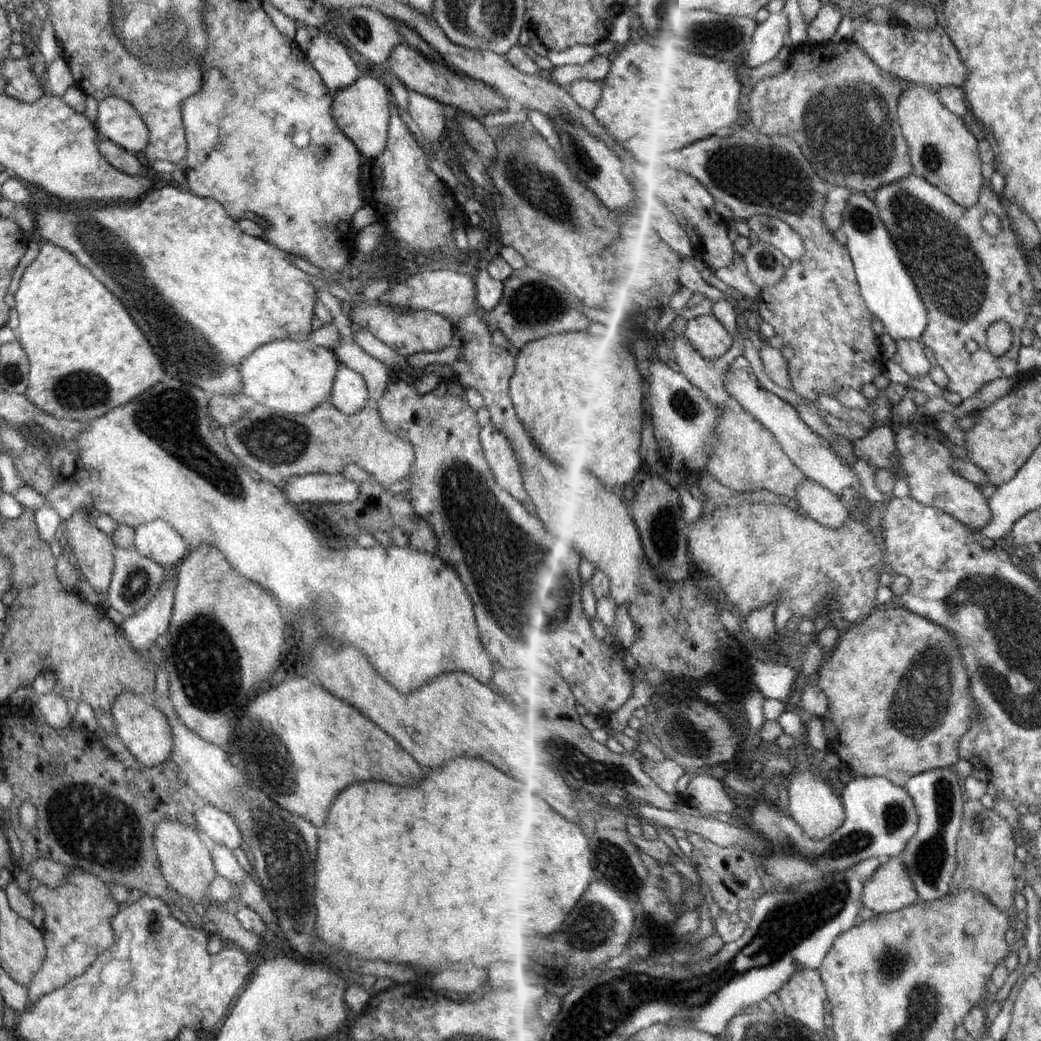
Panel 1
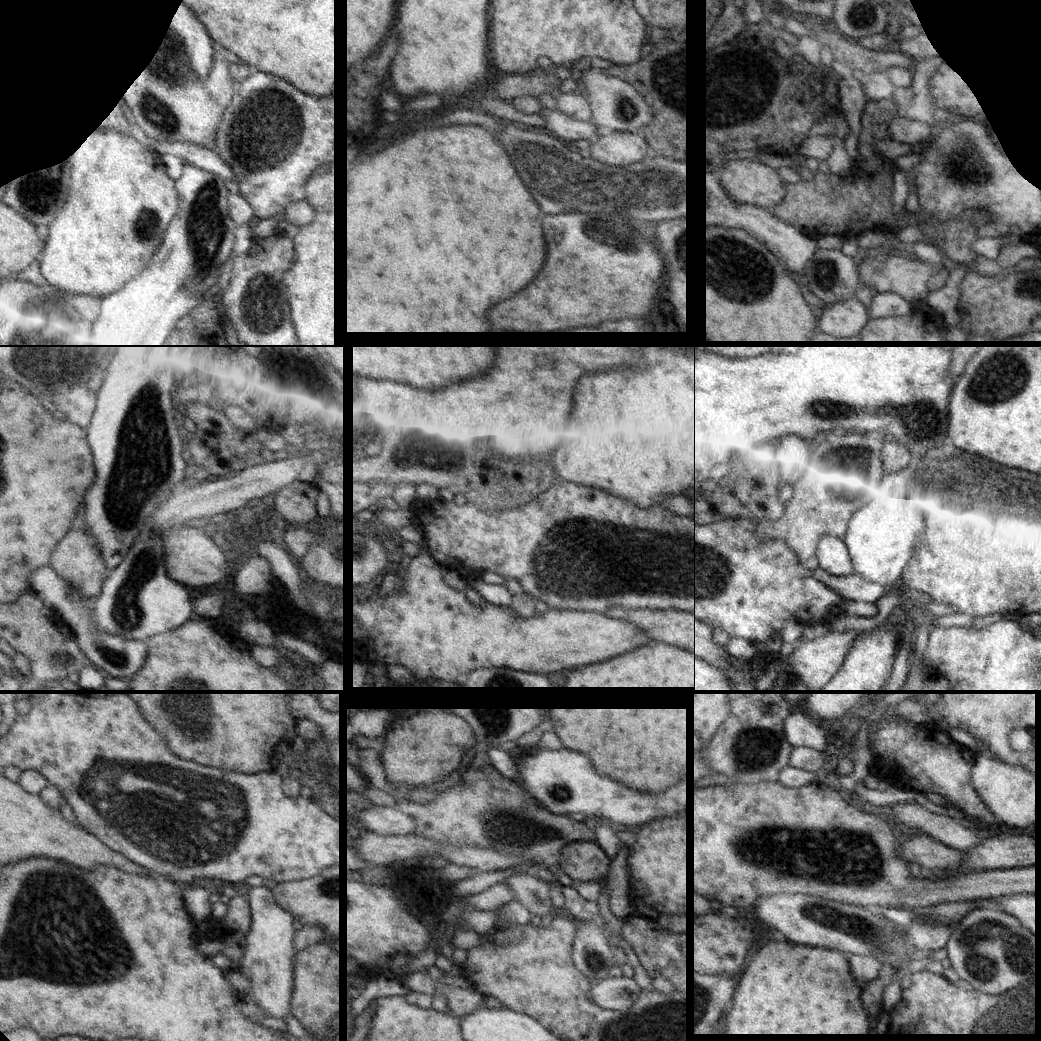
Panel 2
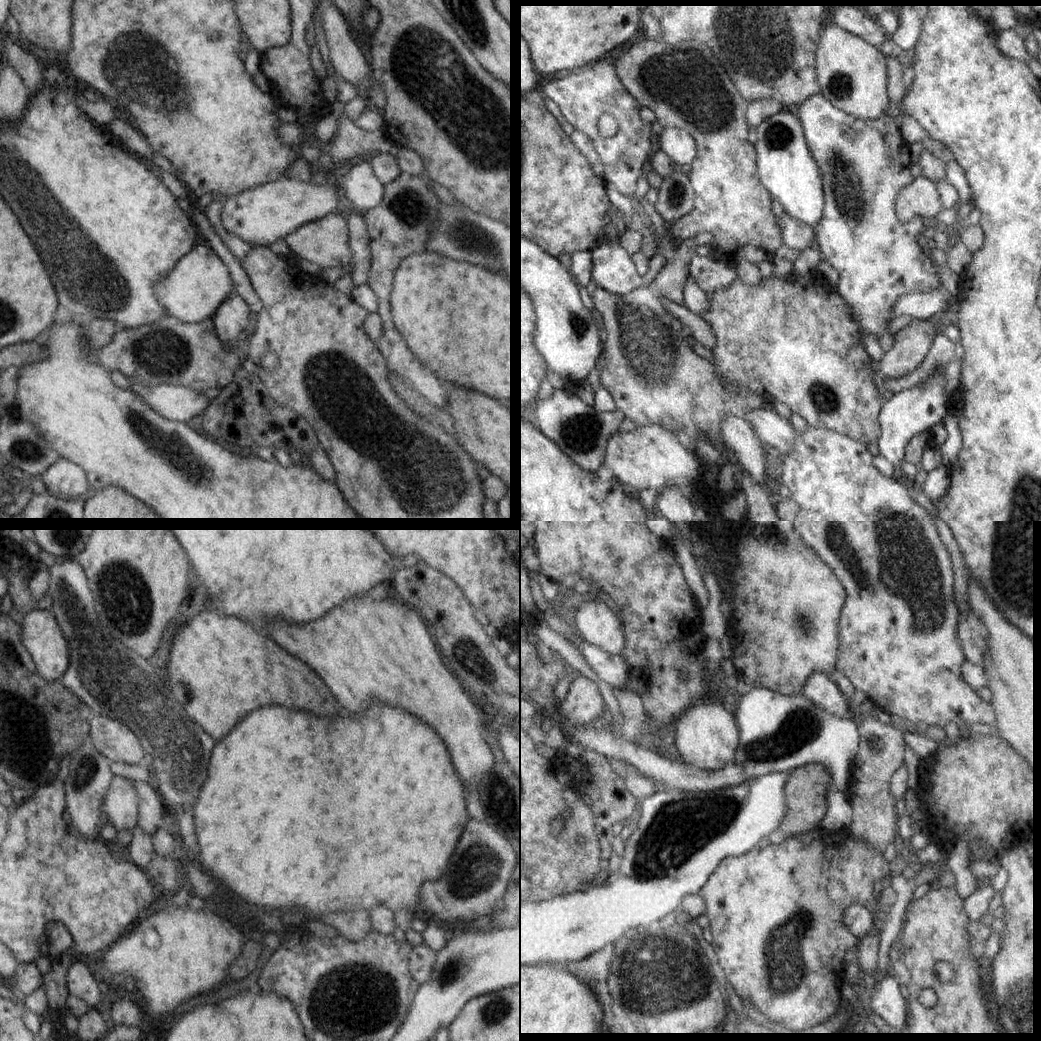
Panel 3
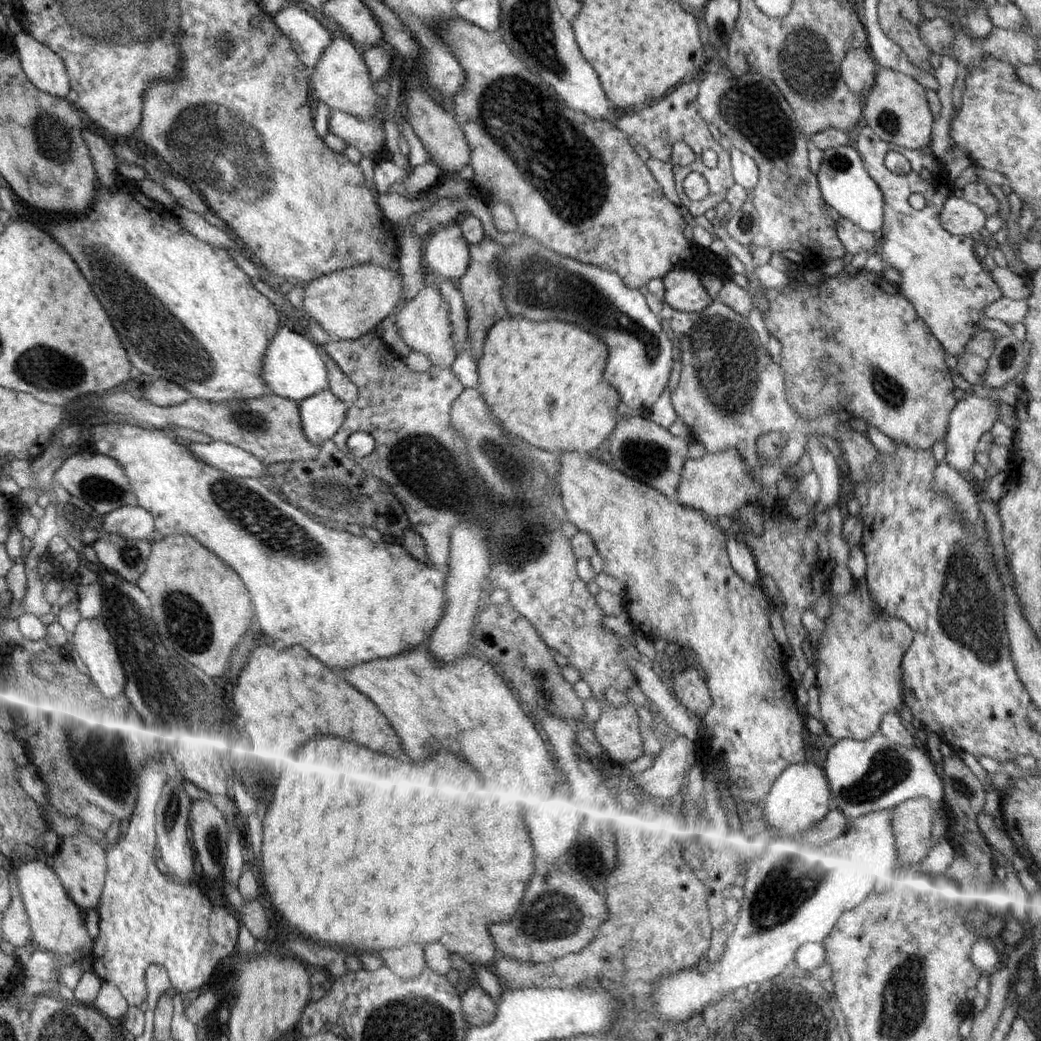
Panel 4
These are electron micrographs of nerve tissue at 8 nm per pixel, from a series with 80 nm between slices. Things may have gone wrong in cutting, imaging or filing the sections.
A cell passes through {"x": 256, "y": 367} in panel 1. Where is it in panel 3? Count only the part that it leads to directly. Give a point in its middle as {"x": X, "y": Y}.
{"x": 202, "y": 283}

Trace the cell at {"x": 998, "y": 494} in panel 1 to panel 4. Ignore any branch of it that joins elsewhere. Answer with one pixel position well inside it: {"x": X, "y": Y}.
{"x": 972, "y": 418}

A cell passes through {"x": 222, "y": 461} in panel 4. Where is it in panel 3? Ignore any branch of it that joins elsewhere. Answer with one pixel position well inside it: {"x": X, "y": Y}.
{"x": 176, "y": 403}

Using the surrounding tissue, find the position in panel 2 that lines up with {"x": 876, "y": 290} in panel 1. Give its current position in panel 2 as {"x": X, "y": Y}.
{"x": 512, "y": 1019}

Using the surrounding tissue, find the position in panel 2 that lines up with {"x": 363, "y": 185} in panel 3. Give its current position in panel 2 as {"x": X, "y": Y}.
{"x": 810, "y": 731}

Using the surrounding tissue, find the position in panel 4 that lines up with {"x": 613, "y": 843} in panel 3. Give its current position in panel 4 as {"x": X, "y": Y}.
{"x": 720, "y": 907}

